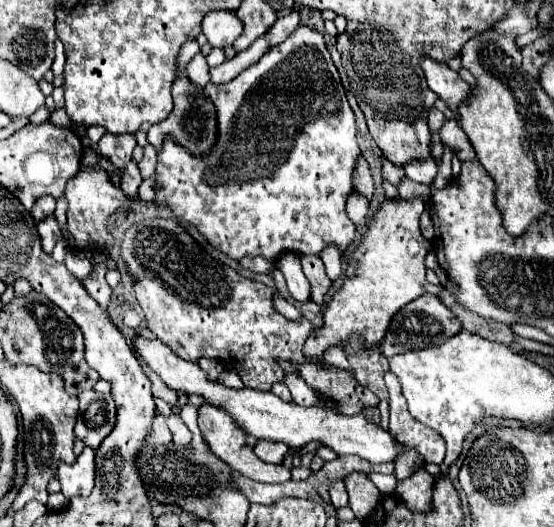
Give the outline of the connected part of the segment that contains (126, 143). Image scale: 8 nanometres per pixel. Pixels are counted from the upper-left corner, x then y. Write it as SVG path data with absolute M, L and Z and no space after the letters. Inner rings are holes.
M104 134L102 140L98 142L98 152L102 158L110 160L118 170L126 166L132 158L132 150L136 148L136 138L134 134Z

